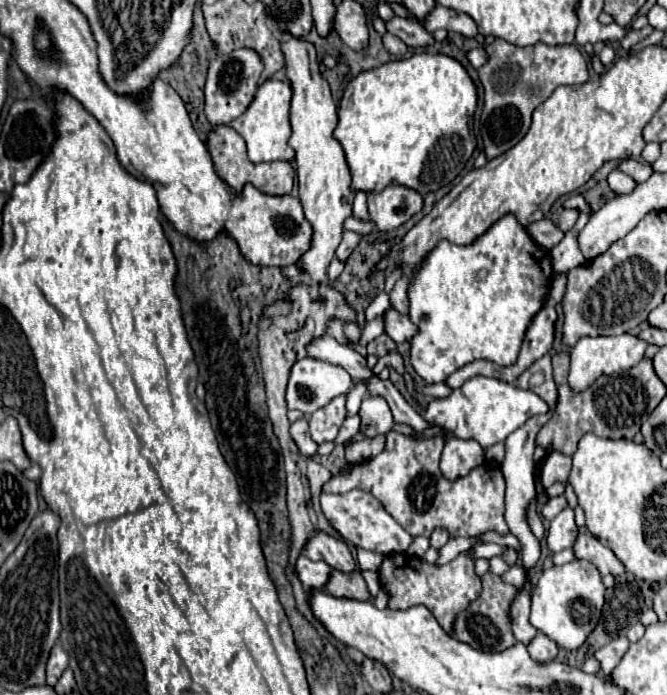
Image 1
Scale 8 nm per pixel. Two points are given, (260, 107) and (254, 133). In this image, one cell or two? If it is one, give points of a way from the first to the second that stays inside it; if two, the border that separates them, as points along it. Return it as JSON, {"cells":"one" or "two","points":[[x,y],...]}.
{"cells":"one","points":[[260,121]]}

